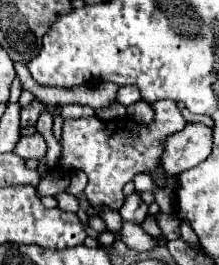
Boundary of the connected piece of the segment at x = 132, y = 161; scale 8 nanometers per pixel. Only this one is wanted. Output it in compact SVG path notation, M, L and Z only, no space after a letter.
M155 101L153 107L153 121L149 125L137 123L133 119L115 119L115 121L101 121L99 117L79 117L79 119L65 119L63 133L61 133L61 155L59 155L59 169L63 171L83 171L89 177L89 183L83 191L85 199L93 207L111 207L119 209L125 203L123 187L133 181L139 173L153 173L161 167L161 157L165 151L165 139L173 133L181 131L187 123L177 107L175 101Z

